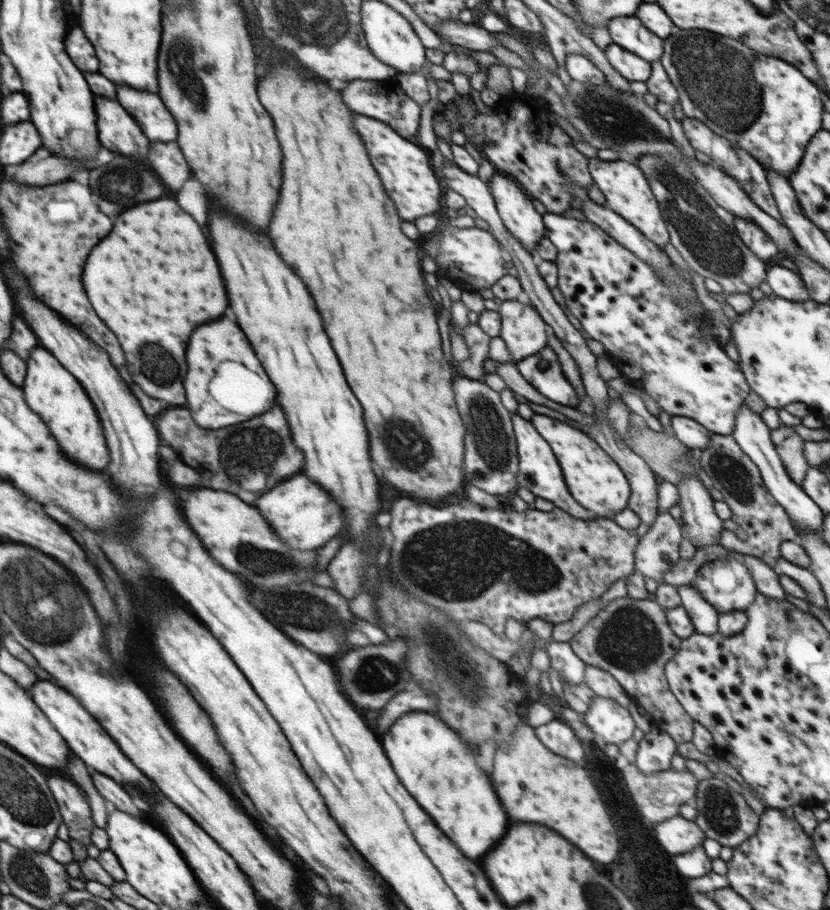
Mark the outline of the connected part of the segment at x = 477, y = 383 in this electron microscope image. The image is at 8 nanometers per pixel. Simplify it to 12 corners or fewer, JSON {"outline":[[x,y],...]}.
{"outline":[[483,380],[452,381],[466,482],[516,491],[513,413]]}

